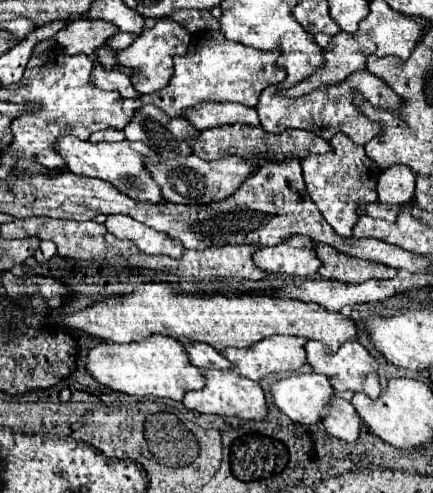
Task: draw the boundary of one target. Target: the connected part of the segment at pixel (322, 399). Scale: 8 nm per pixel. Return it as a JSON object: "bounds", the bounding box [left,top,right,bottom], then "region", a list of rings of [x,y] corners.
{"bounds":[270,372,334,426],"region":[[[298,372],[274,380],[270,392],[280,412],[290,414],[290,420],[294,422],[310,426],[320,422],[334,388],[322,374]]]}

